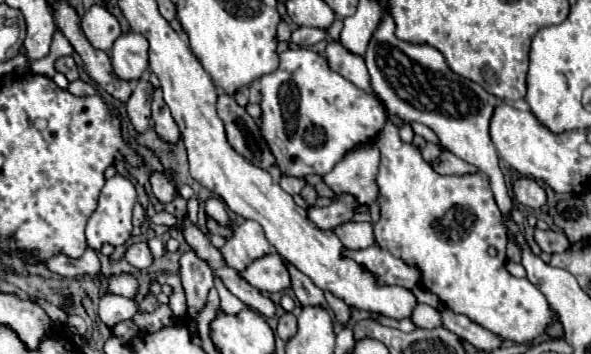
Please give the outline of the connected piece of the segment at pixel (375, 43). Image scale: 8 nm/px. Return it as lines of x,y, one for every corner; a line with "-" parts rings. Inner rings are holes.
385,16
375,30
367,54
367,70
371,76
371,88
383,102
389,116
399,116
405,122
421,122
429,126
443,148
457,158
477,166
491,180
495,202
505,218
511,218
513,200
509,198
503,174
497,164
497,150
489,136
491,116
499,104
499,98
487,94
479,84
457,76
445,62
443,54
427,44
409,44
395,36
395,24
391,16

